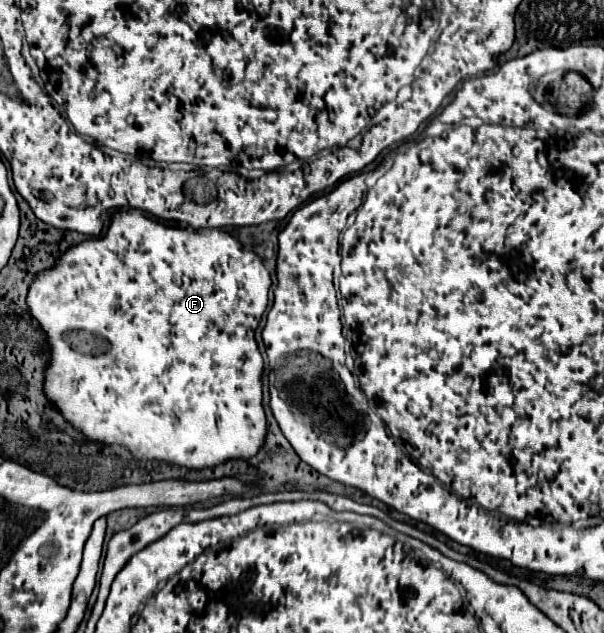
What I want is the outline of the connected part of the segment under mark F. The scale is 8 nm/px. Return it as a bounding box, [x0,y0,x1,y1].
[27,211,271,469]

